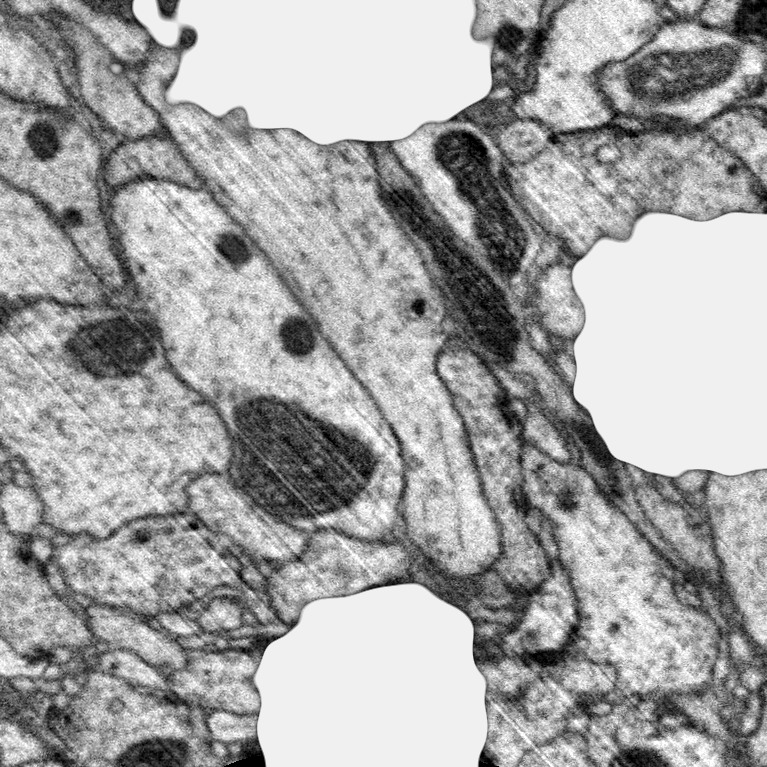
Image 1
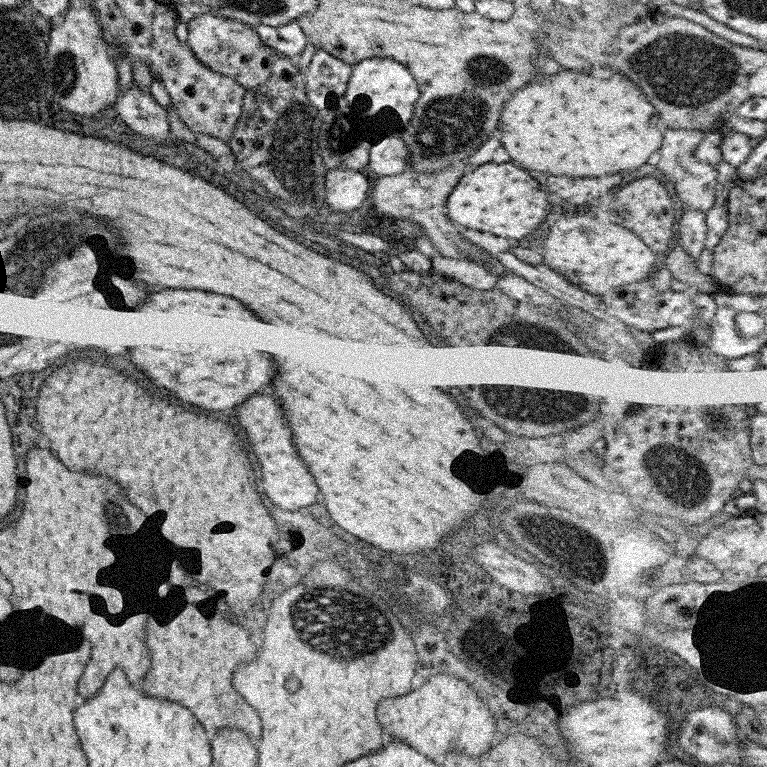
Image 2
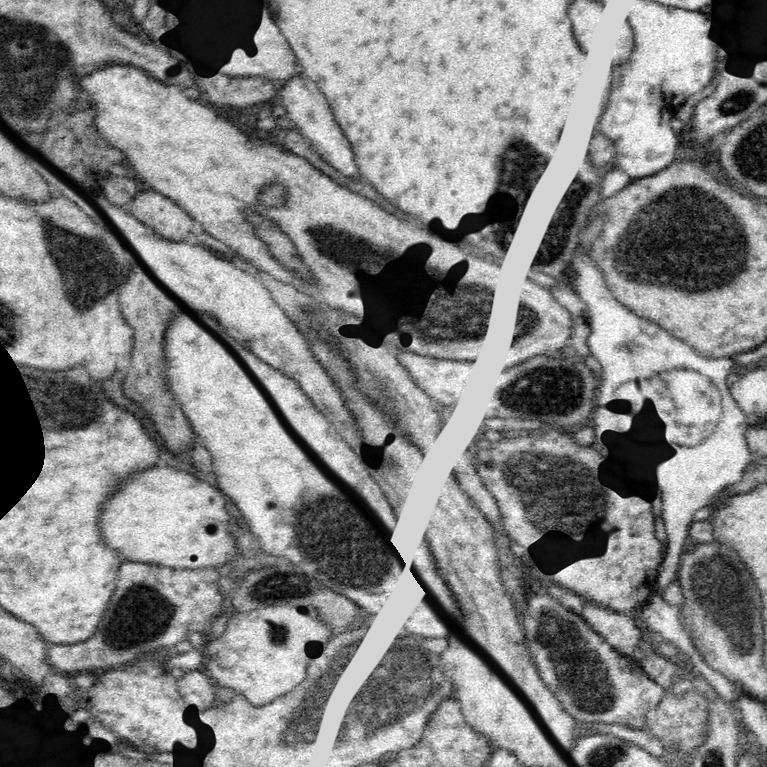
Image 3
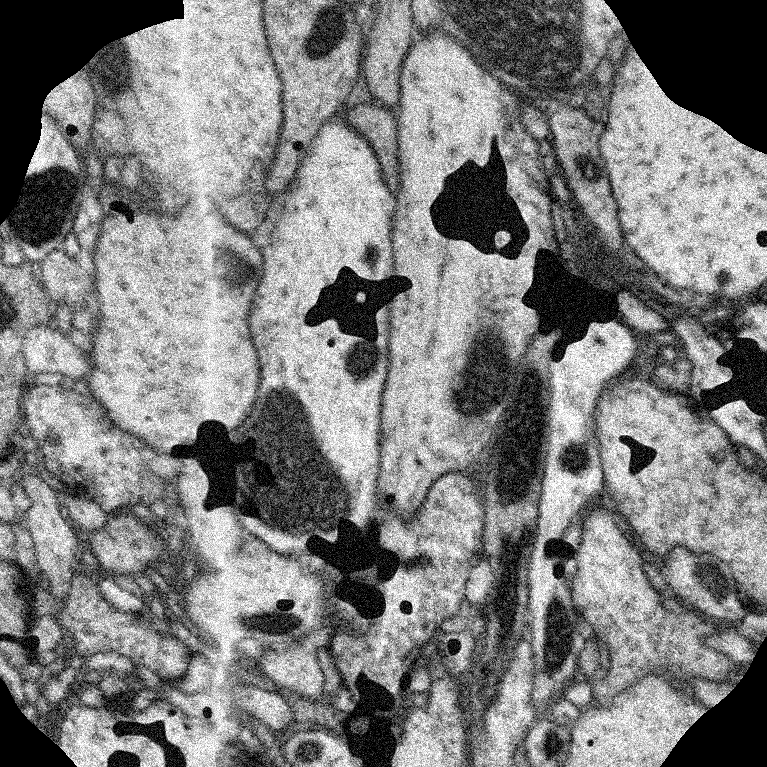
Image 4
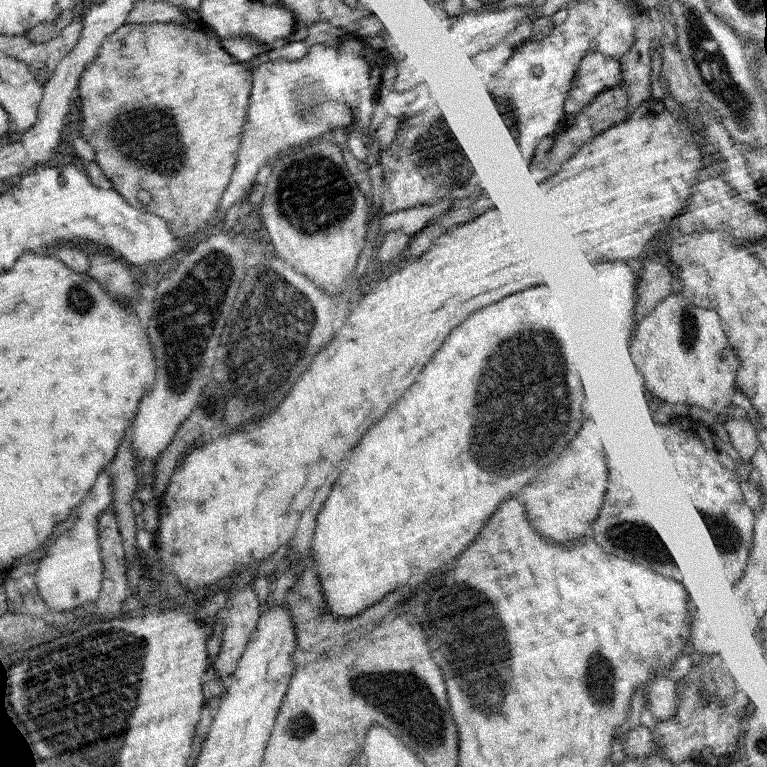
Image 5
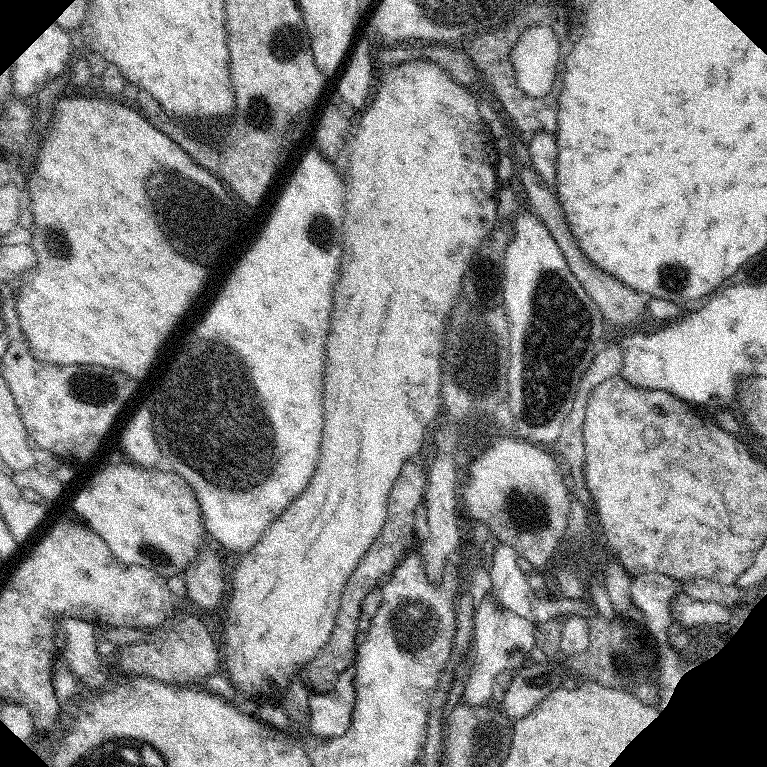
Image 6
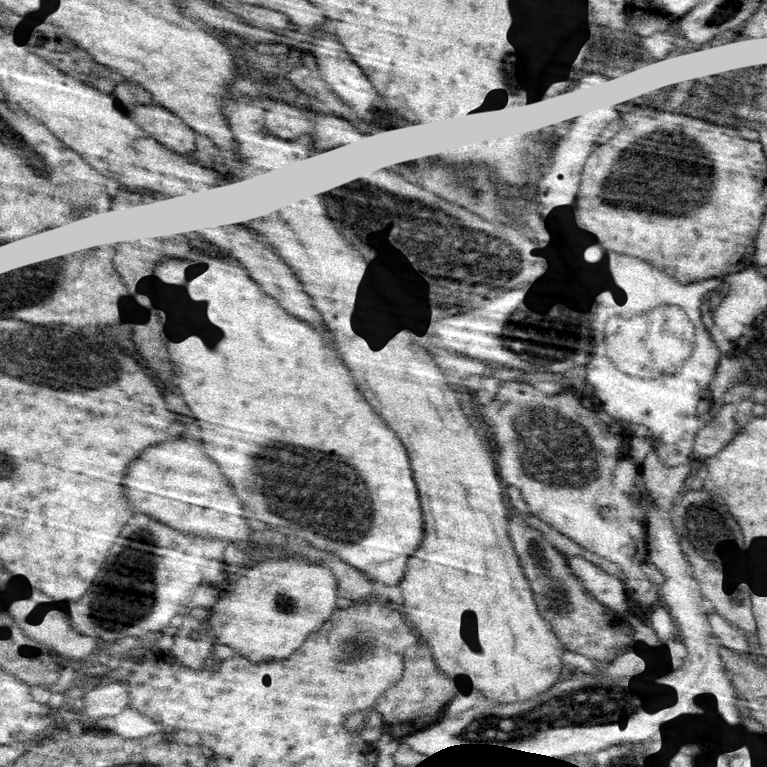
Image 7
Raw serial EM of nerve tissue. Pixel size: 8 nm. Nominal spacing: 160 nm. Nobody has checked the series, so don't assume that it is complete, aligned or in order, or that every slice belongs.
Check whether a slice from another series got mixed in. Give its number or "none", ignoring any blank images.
2

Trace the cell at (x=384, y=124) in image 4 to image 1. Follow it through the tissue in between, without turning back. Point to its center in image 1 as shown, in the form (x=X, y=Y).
(x=154, y=156)

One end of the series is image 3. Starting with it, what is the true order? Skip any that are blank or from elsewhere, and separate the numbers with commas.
3, 7, 5, 6, 1, 4

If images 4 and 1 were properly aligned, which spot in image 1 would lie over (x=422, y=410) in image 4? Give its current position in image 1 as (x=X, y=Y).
(x=368, y=319)

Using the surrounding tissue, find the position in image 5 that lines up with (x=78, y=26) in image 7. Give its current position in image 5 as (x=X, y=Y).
(x=177, y=718)

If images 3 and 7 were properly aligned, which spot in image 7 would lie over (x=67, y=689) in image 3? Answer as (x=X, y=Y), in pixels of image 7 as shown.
(x=71, y=665)

